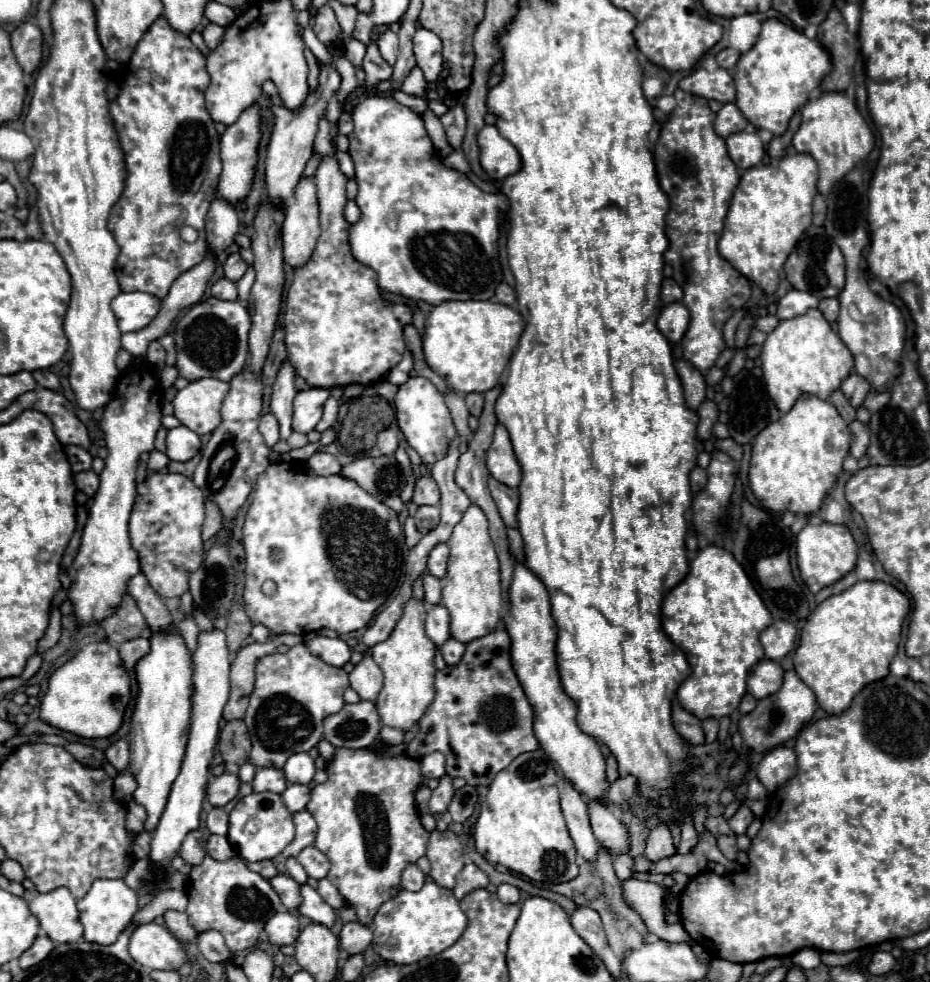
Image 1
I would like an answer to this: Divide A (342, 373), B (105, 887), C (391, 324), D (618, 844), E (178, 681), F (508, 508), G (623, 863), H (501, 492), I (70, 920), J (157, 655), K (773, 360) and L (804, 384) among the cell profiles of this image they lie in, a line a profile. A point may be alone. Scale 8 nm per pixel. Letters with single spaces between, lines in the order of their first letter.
A C
B
D
E J
F H
G
I
K L

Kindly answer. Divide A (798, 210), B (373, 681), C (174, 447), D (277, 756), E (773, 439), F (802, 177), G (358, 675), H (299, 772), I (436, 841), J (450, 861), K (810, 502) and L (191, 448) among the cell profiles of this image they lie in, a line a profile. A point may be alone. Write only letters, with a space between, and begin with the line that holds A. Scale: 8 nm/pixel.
A F
B G
C L
D
E K
H
I J

